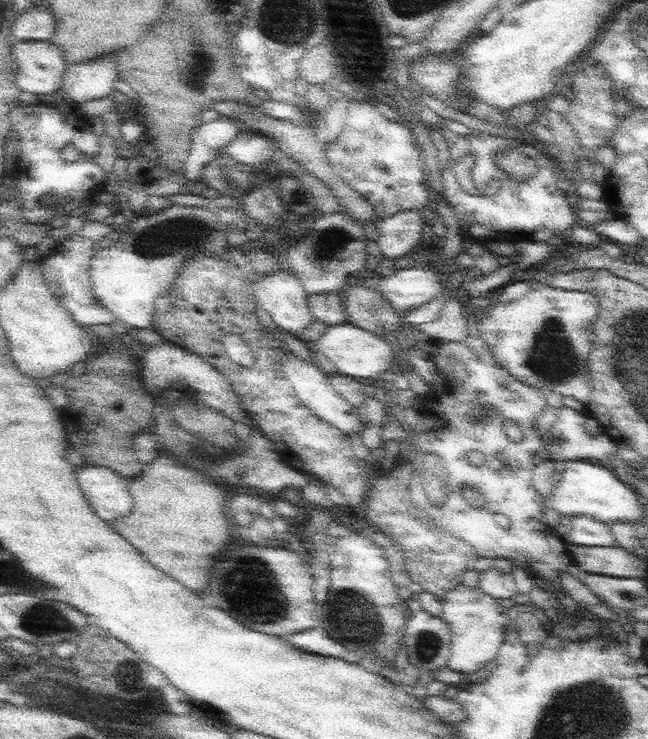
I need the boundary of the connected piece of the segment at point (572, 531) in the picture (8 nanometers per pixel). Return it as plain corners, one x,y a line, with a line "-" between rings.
578,515
571,518
567,541
580,546
593,547
613,547
617,544
611,525
596,520
590,515

